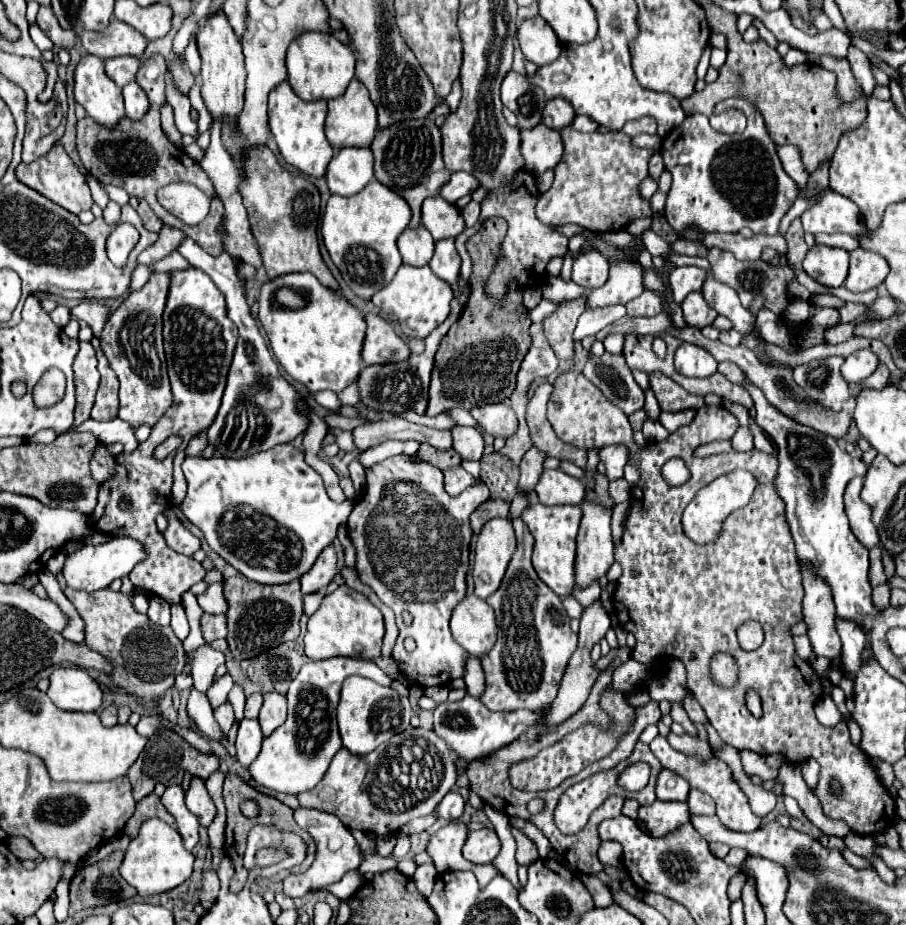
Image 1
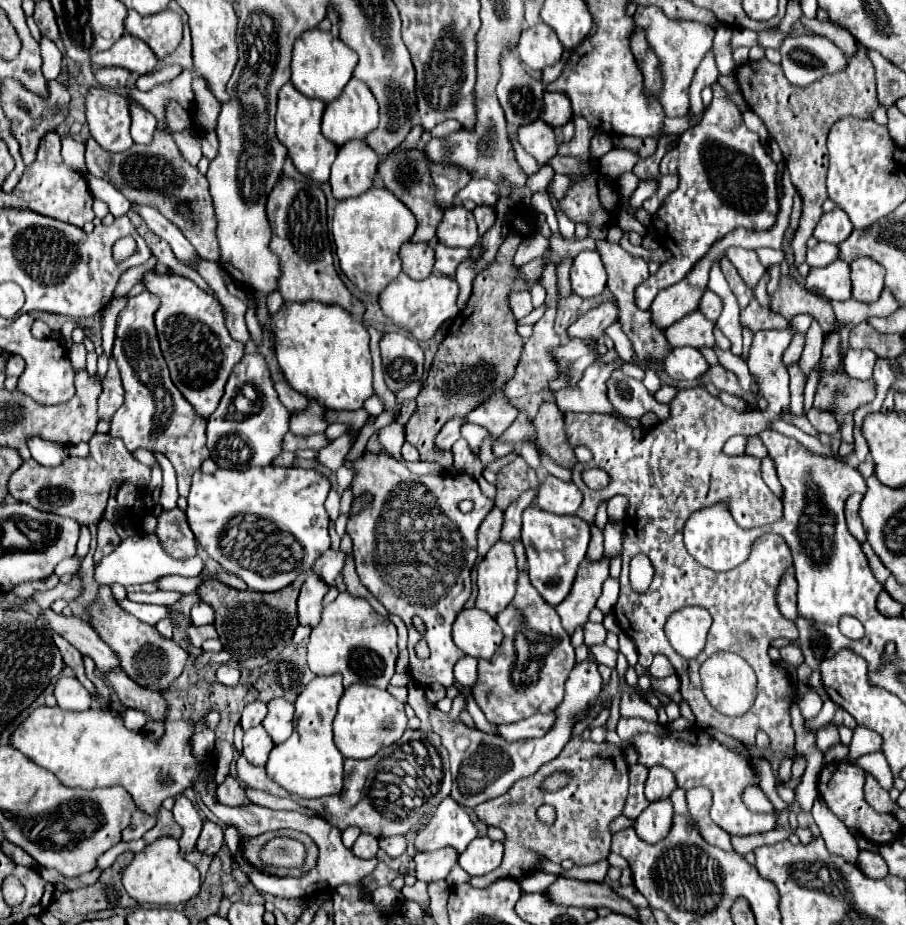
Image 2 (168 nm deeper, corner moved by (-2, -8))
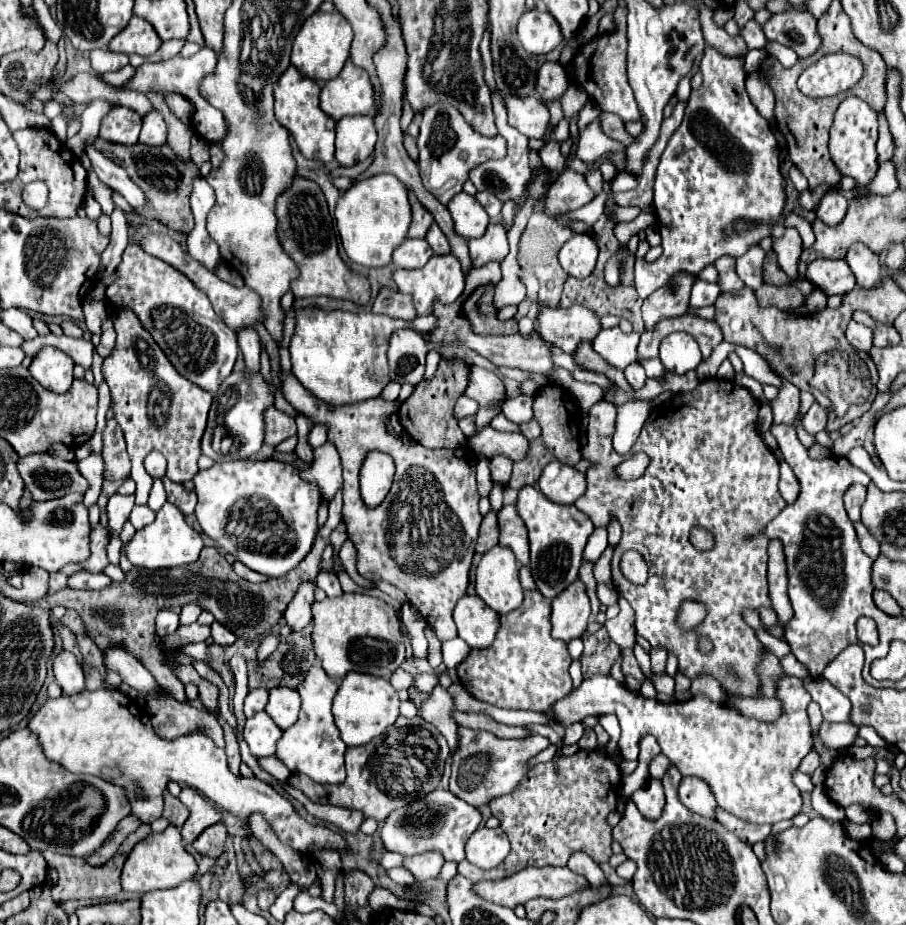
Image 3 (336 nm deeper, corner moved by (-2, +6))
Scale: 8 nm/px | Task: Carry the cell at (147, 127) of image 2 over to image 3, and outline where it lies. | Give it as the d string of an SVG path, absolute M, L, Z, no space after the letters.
M157 110L149 112L143 118L143 130L141 130L139 142L147 146L163 146L167 142L167 126L163 116Z

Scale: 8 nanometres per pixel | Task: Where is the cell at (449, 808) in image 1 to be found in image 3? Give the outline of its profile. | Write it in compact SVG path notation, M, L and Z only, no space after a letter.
M437 788L429 792L425 798L411 802L409 808L391 812L391 816L385 818L383 828L379 828L379 836L387 852L397 852L401 856L413 856L413 854L437 850L443 854L447 862L459 864L461 860L465 860L465 842L479 828L481 820L483 818L475 806L463 802L449 790Z

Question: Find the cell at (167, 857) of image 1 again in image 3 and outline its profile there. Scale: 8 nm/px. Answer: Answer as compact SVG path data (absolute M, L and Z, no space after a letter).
M169 826L161 834L149 834L145 840L141 840L135 850L127 856L127 862L123 866L121 874L121 886L125 892L151 892L151 890L165 890L175 888L185 880L191 880L197 872L195 858L183 848L181 834L175 826Z

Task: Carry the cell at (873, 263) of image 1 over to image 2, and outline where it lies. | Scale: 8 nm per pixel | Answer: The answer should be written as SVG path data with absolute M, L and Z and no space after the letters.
M857 258L851 262L853 298L859 302L875 302L883 290L885 270L871 258Z

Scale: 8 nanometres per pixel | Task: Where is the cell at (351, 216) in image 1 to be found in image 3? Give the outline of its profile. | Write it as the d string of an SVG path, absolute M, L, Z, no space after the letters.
M377 174L373 178L357 182L337 202L335 220L341 244L353 262L365 268L387 266L391 264L393 250L405 240L411 224L407 190L397 178L393 178L393 174Z

